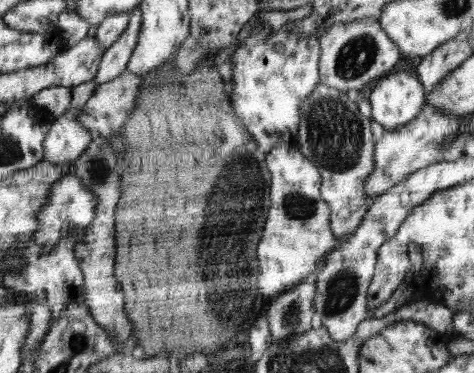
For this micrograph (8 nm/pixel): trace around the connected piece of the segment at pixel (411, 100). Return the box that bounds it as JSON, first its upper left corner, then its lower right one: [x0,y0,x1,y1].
[369,71,426,131]

